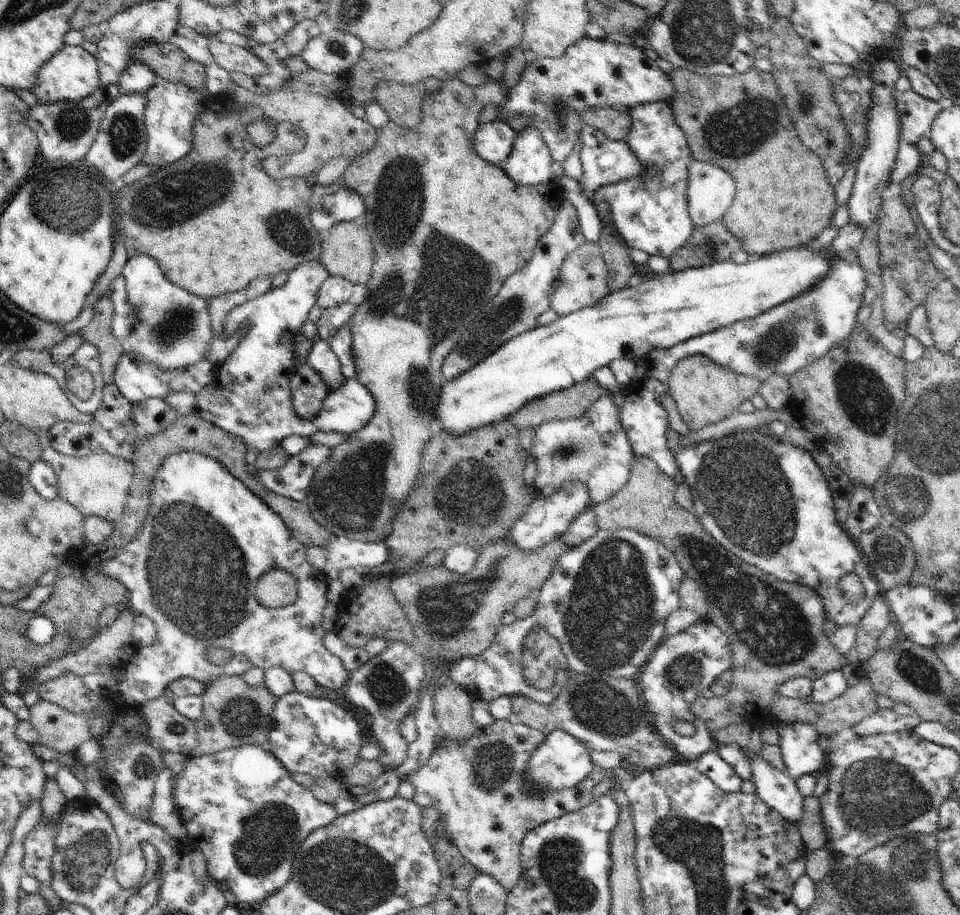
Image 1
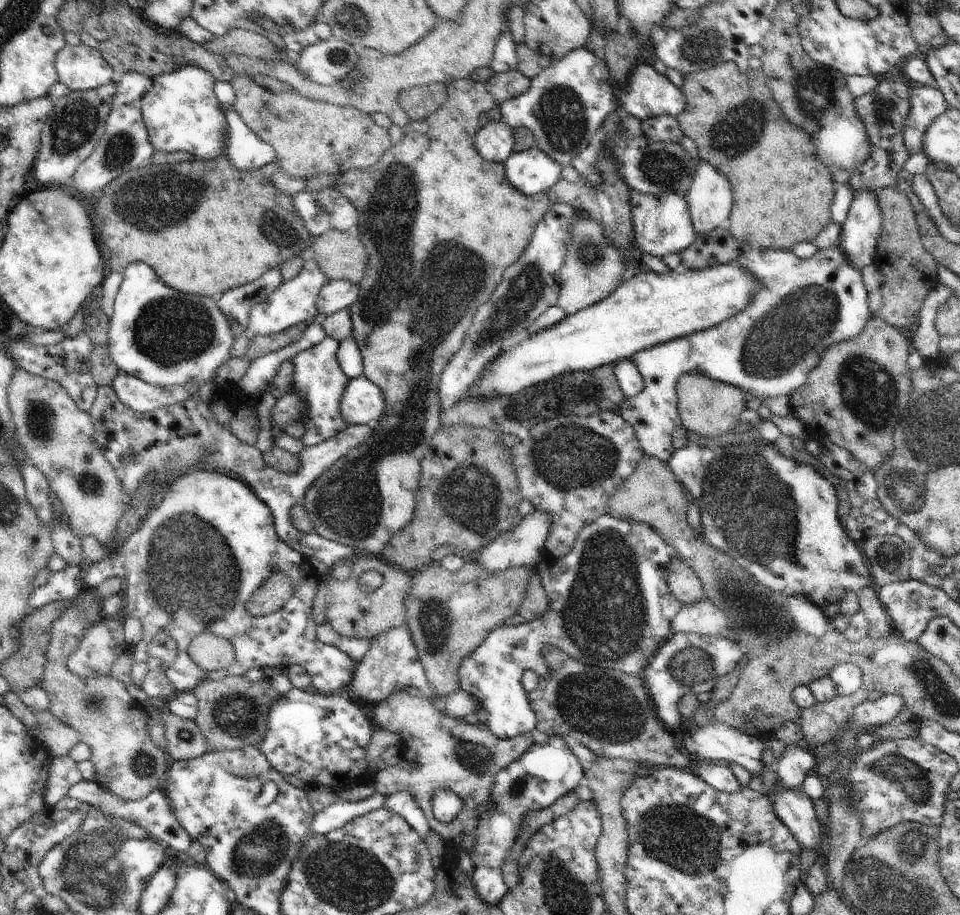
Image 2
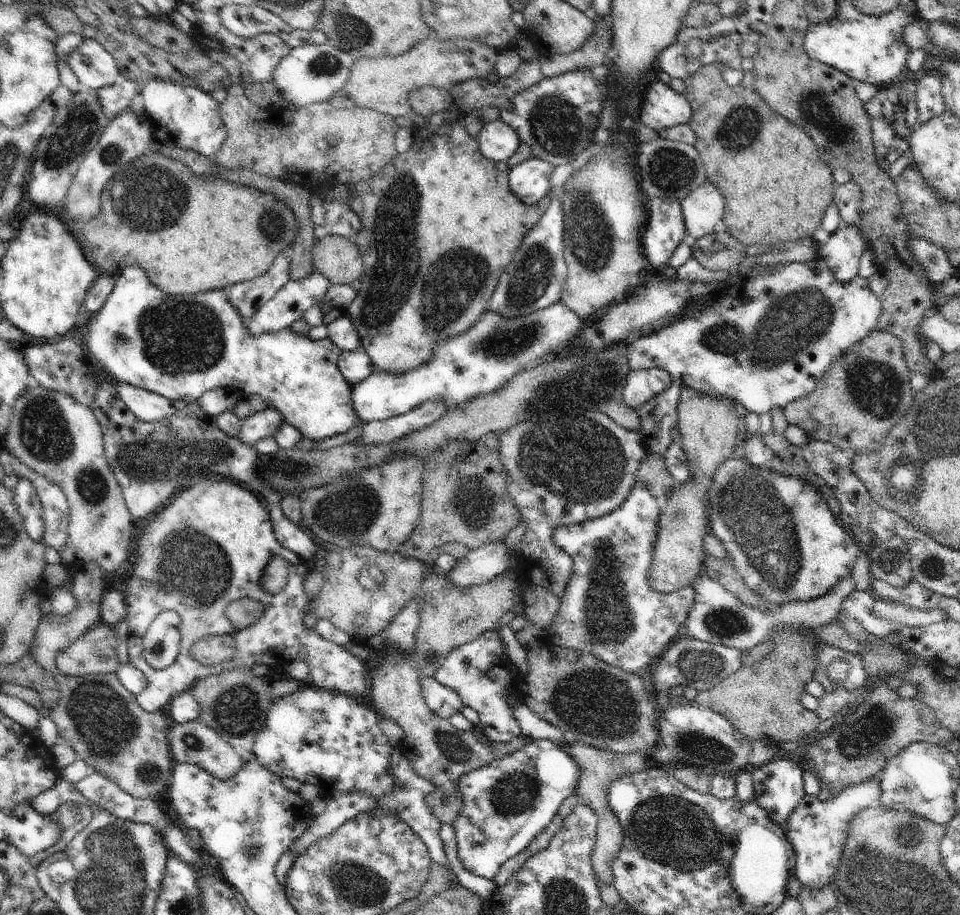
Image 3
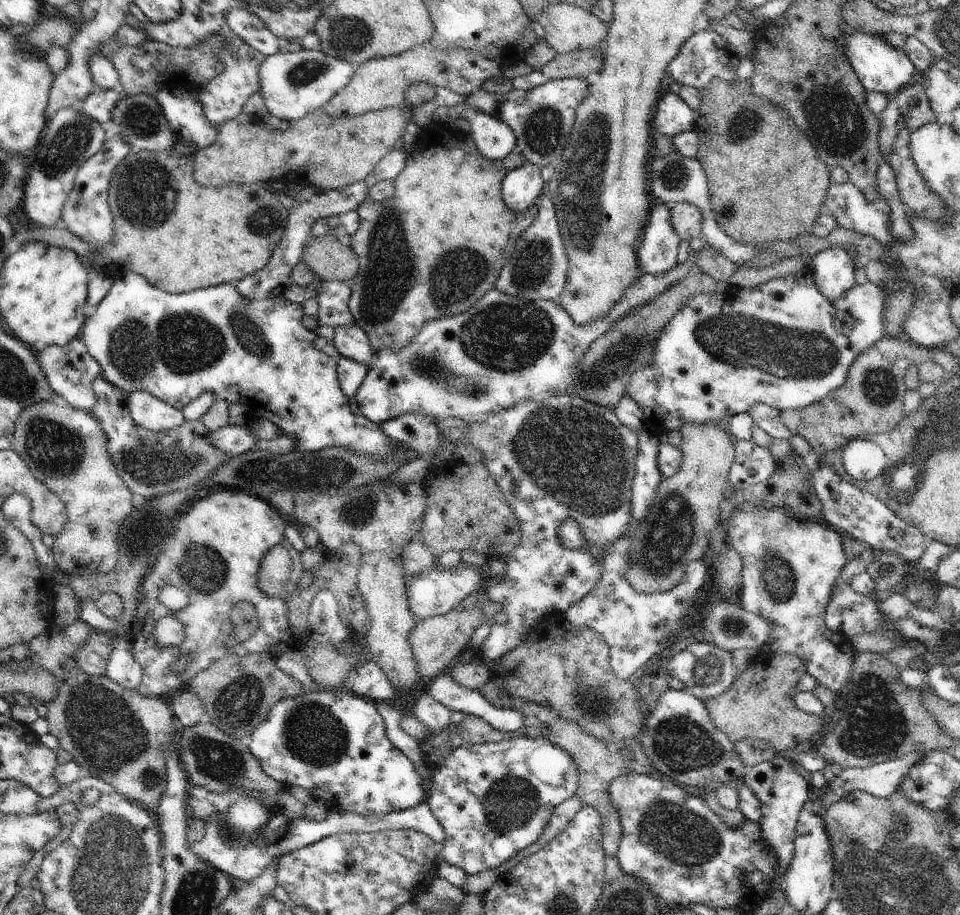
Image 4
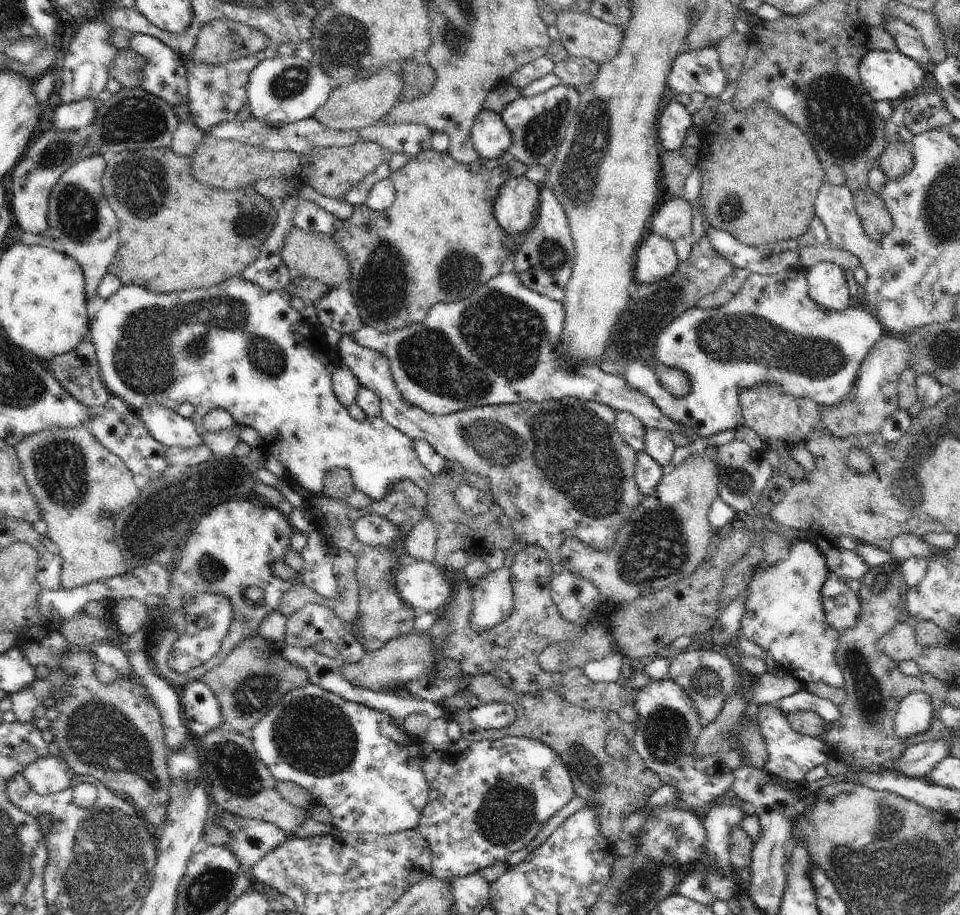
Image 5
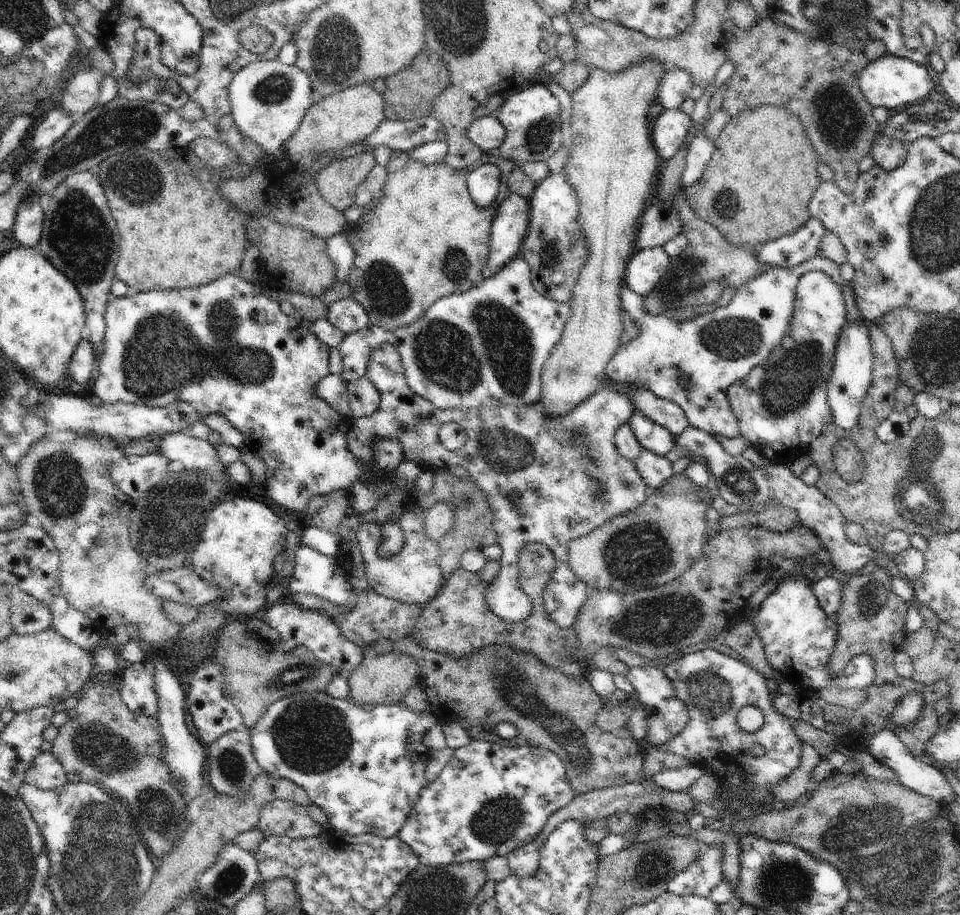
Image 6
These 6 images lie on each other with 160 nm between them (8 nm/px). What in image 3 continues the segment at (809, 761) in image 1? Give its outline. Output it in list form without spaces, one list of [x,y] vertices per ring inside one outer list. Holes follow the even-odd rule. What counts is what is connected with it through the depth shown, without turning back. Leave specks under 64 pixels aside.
[[[778,758],[752,769],[755,801],[780,827],[785,828],[789,816],[806,796],[800,765],[788,758]]]

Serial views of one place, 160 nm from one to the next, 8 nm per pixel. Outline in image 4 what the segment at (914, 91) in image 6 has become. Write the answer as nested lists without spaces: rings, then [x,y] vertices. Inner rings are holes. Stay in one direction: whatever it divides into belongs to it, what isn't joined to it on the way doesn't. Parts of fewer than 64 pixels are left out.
[[[852,30],[852,34],[841,38],[841,48],[855,70],[858,80],[867,91],[884,93],[890,98],[918,79],[918,70],[908,55],[883,41],[881,34]]]

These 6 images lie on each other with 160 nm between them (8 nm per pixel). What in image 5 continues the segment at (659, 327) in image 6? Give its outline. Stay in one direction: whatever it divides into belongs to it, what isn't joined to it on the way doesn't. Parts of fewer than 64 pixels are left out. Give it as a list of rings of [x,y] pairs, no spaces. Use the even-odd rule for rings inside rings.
[[[798,268],[786,269],[775,275],[751,272],[740,290],[726,304],[714,309],[693,306],[679,314],[659,334],[653,360],[656,364],[662,362],[687,374],[691,389],[686,396],[672,396],[659,383],[654,369],[650,370],[648,365],[643,366],[642,359],[632,359],[626,364],[604,361],[600,368],[612,375],[622,376],[632,390],[650,397],[664,416],[691,428],[703,438],[724,430],[743,429],[744,420],[740,417],[738,395],[743,390],[756,389],[761,385],[773,385],[776,389],[781,389],[784,395],[797,399],[810,397],[822,406],[836,405],[838,401],[847,400],[854,389],[864,357],[886,330],[878,317],[859,300],[842,312],[823,309],[822,305],[810,298],[805,273]]]

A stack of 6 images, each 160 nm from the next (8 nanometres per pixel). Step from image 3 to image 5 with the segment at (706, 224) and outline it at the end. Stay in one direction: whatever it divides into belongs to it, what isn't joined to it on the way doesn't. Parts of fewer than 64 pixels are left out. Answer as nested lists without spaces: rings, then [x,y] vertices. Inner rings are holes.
[[[674,198],[662,204],[654,212],[647,233],[656,233],[672,242],[690,238],[692,232],[692,206],[684,198]]]

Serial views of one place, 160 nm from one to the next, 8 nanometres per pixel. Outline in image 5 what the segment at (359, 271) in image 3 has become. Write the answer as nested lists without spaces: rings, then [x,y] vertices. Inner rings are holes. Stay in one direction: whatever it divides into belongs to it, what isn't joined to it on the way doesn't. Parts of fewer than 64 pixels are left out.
[[[294,227],[286,239],[282,256],[293,278],[318,279],[328,286],[335,286],[351,280],[351,266],[347,256],[330,235],[311,233]]]

